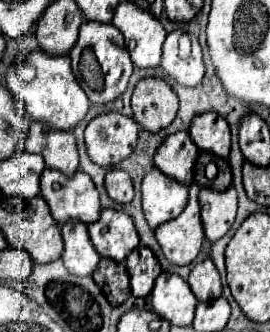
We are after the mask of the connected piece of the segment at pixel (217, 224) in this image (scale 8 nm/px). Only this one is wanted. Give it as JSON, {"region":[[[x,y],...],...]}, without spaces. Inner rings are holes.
{"region":[[[231,186],[225,192],[215,192],[215,190],[201,190],[199,192],[199,202],[201,202],[201,224],[203,224],[203,234],[209,242],[217,242],[227,234],[235,220],[235,210],[237,210],[237,194],[235,188]]]}

